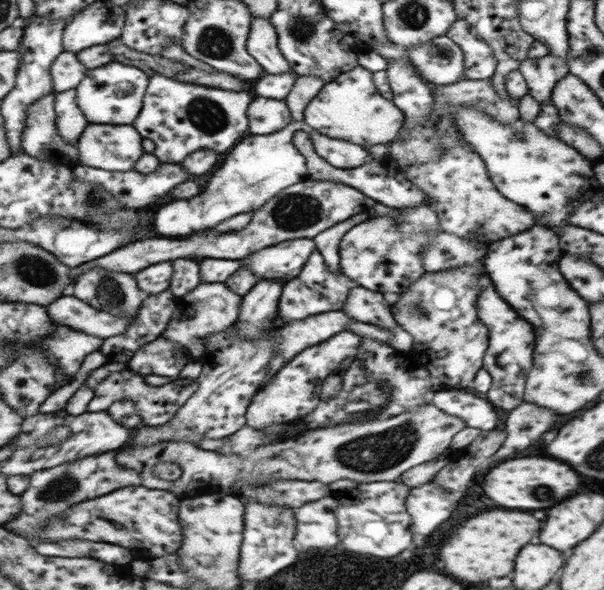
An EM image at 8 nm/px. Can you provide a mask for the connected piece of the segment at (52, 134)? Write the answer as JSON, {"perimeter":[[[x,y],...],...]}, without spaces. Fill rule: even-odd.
{"perimeter":[[[51,92],[28,105],[26,124],[22,131],[22,149],[25,153],[53,165],[73,168],[80,165],[78,149],[58,134],[55,96],[56,94]]]}

